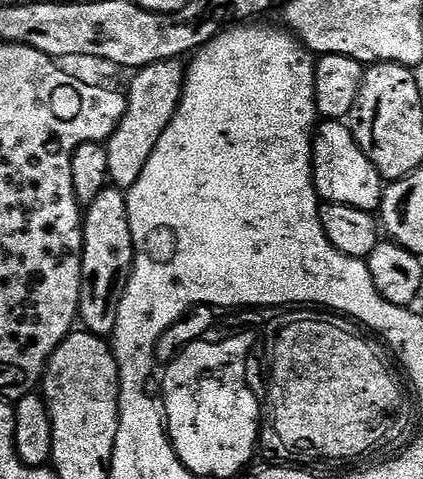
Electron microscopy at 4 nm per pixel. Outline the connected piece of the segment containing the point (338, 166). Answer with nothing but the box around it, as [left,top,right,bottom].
[312,121,383,212]

